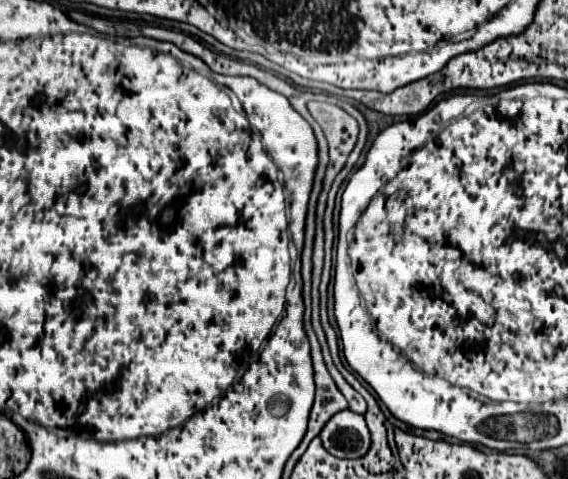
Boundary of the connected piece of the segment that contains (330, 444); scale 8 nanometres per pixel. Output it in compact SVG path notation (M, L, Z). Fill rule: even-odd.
M342 410L320 432L324 448L336 458L362 458L370 448L370 430L362 414Z

